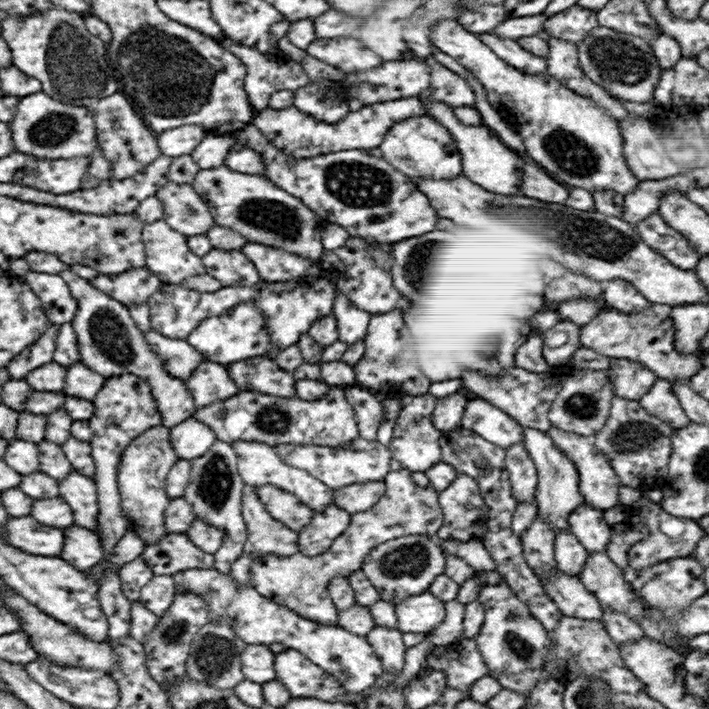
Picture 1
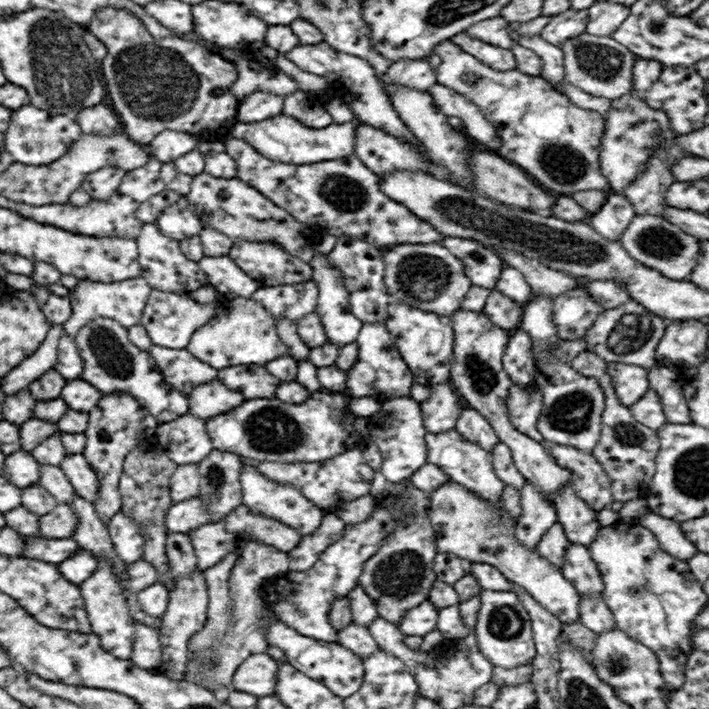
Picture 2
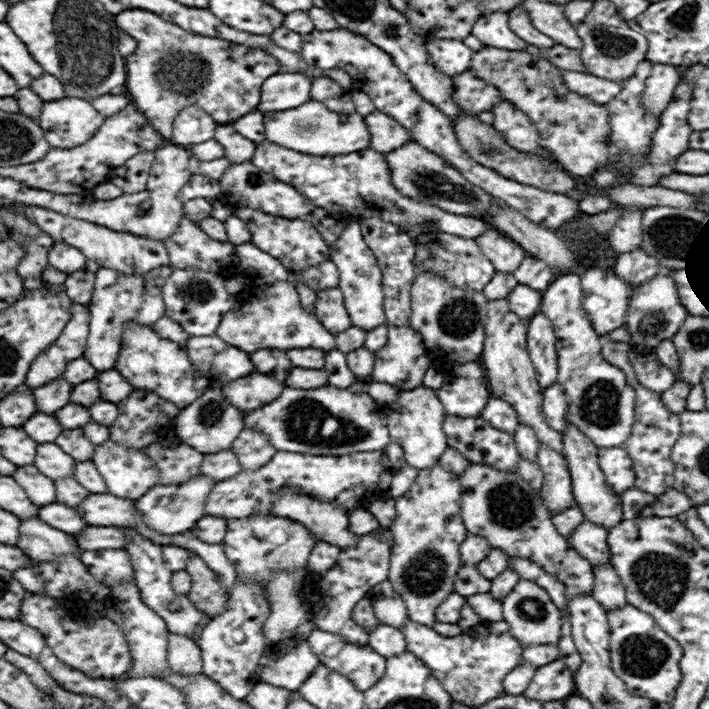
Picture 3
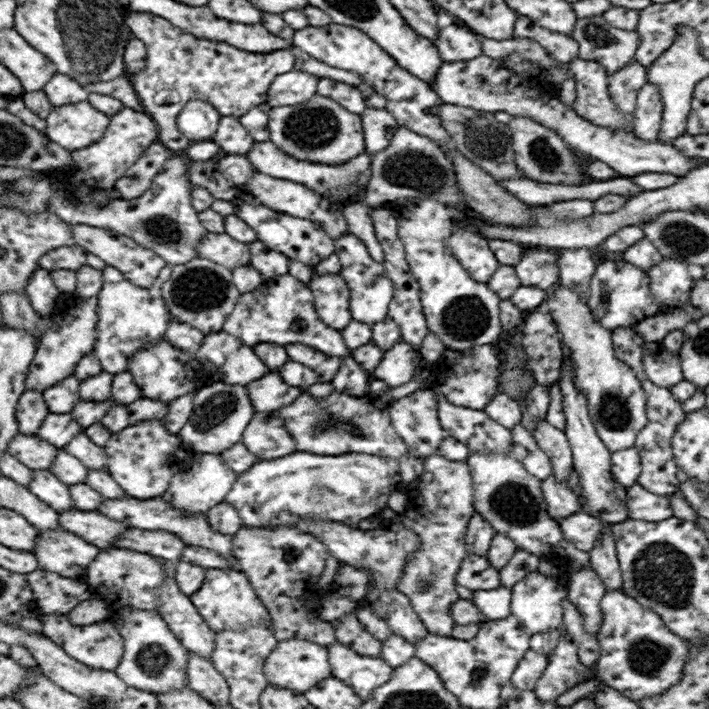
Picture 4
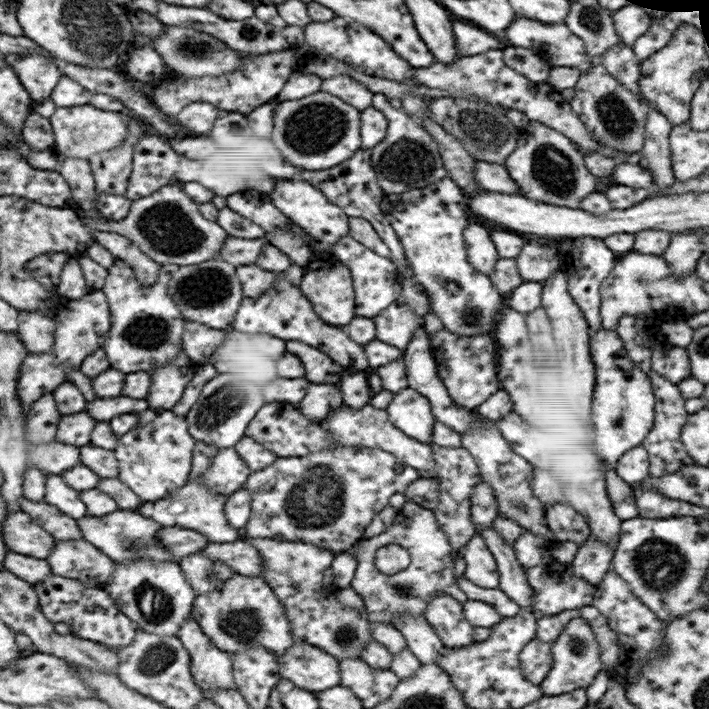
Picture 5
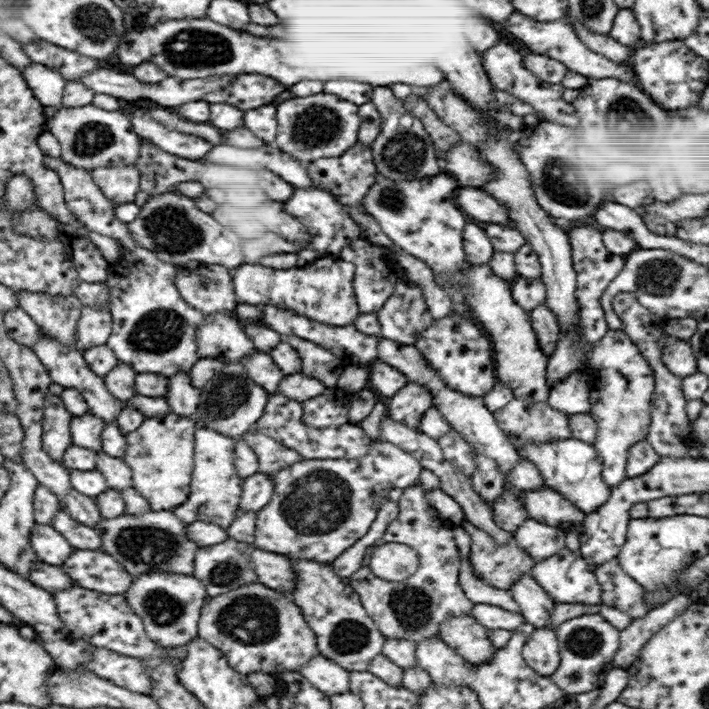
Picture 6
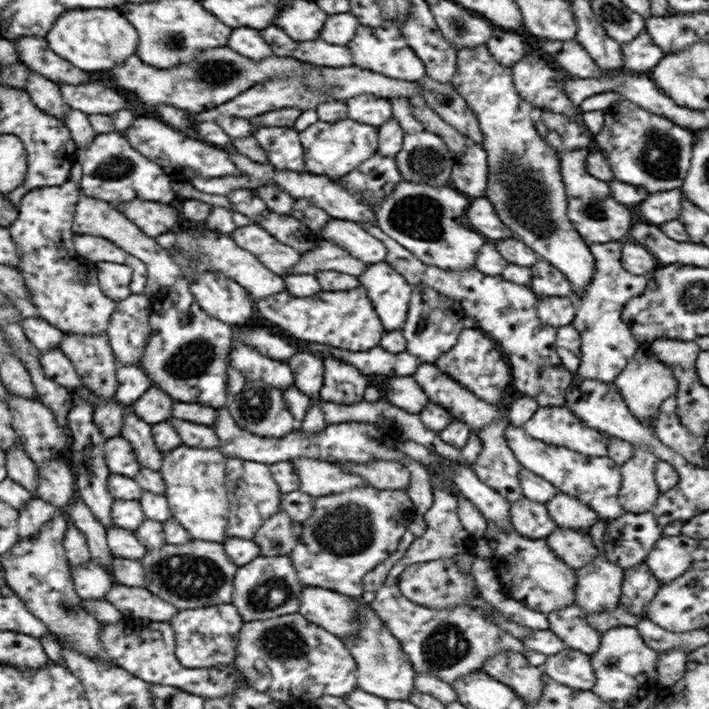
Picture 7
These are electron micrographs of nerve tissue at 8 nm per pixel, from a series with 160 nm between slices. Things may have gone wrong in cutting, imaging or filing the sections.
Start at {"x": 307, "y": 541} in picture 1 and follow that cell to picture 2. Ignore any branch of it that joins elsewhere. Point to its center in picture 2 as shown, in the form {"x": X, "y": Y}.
{"x": 311, "y": 546}

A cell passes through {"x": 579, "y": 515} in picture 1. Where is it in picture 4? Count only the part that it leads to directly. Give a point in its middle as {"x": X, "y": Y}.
{"x": 605, "y": 500}

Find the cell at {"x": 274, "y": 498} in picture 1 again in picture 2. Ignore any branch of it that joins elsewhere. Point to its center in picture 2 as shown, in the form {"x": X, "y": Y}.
{"x": 212, "y": 542}

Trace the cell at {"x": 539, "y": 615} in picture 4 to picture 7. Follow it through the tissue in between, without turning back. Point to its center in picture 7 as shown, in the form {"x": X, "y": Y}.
{"x": 599, "y": 586}

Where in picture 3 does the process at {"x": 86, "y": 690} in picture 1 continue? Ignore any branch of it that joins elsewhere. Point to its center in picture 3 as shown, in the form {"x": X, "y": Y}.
{"x": 151, "y": 694}

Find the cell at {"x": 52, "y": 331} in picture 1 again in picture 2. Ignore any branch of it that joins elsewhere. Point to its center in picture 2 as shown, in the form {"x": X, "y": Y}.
{"x": 19, "y": 379}

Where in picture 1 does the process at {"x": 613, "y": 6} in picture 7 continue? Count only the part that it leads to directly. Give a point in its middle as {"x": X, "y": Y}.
{"x": 625, "y": 66}

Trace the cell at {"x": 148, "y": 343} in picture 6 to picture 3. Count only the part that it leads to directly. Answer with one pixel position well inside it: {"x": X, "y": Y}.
{"x": 117, "y": 298}

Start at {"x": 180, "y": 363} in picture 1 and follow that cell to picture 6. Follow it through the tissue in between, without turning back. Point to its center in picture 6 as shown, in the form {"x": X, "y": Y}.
{"x": 261, "y": 370}

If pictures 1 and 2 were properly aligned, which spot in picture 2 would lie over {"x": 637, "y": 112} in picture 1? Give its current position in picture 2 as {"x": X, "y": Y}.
{"x": 622, "y": 121}

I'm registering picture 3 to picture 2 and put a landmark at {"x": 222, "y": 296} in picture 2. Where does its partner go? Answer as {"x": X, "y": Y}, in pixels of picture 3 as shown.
{"x": 243, "y": 285}

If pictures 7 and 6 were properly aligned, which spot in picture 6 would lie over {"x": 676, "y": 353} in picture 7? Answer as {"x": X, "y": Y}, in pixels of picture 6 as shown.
{"x": 653, "y": 334}

